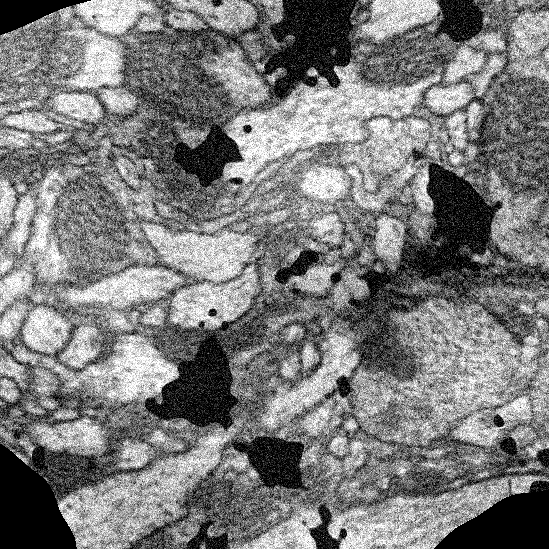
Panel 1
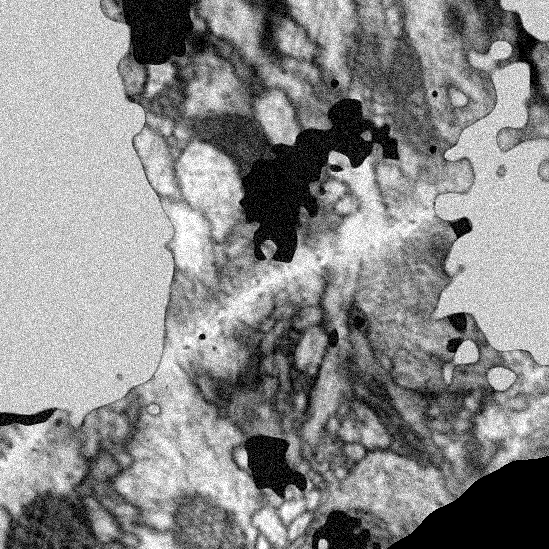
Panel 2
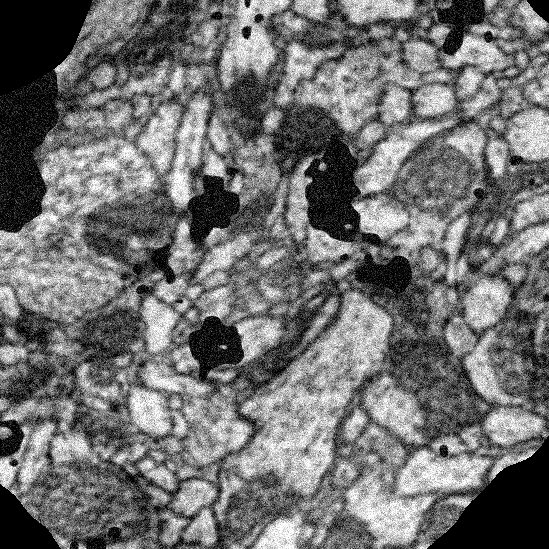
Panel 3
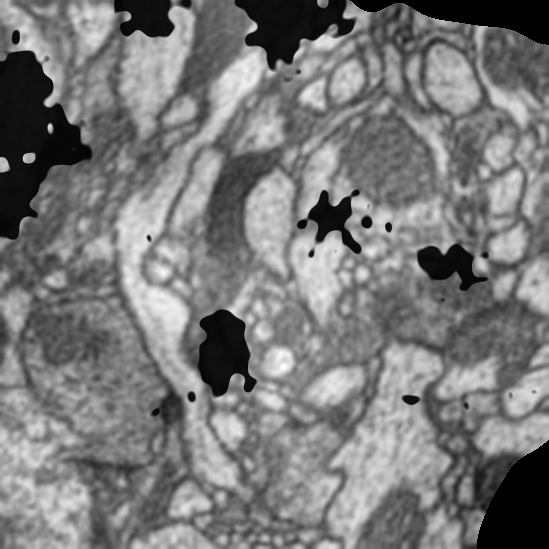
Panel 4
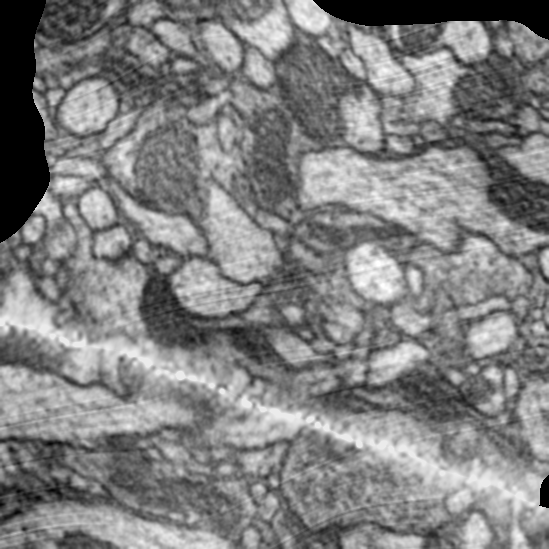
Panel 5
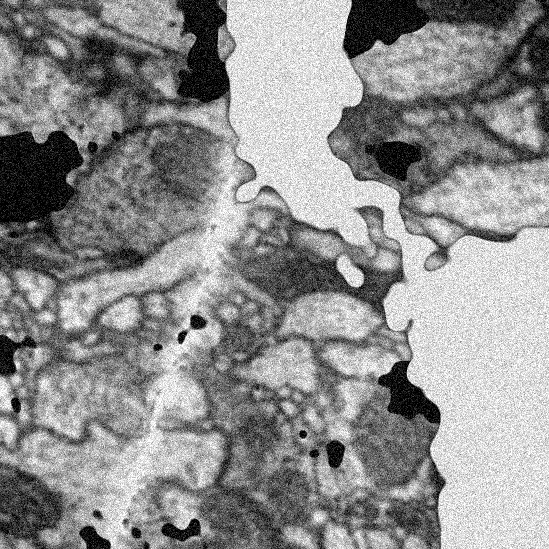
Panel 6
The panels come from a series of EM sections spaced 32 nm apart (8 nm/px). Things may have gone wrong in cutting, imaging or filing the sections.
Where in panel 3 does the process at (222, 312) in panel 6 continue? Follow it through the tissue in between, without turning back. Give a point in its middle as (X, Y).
(268, 259)

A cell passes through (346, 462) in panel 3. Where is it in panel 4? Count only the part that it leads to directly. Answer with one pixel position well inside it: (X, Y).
(458, 444)

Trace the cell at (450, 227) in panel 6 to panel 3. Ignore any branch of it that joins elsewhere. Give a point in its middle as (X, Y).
(312, 3)

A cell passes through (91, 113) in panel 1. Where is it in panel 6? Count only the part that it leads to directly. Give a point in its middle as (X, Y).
(337, 541)

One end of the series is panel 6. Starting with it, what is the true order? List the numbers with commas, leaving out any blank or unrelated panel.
6, 4, 2, 1, 5, 3

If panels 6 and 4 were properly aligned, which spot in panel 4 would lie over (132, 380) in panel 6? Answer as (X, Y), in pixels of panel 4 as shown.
(293, 431)

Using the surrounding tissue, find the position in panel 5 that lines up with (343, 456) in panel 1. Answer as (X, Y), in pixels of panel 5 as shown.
(258, 504)

